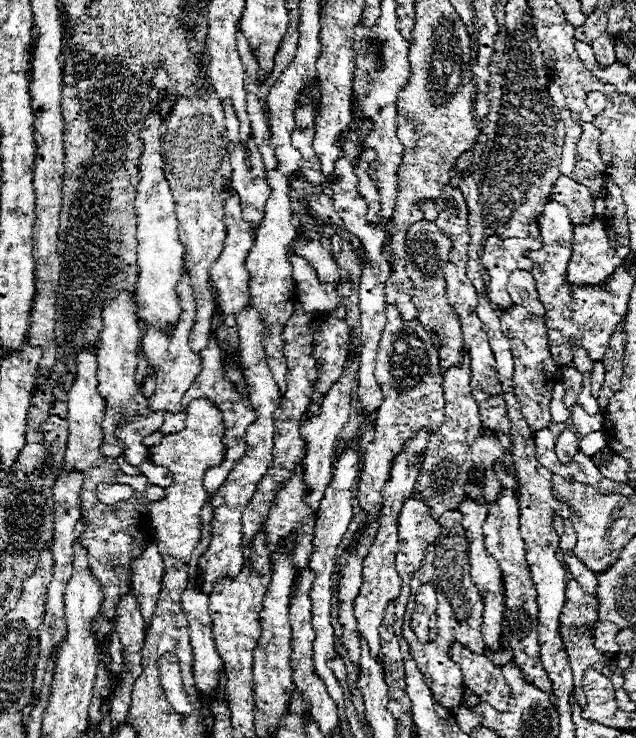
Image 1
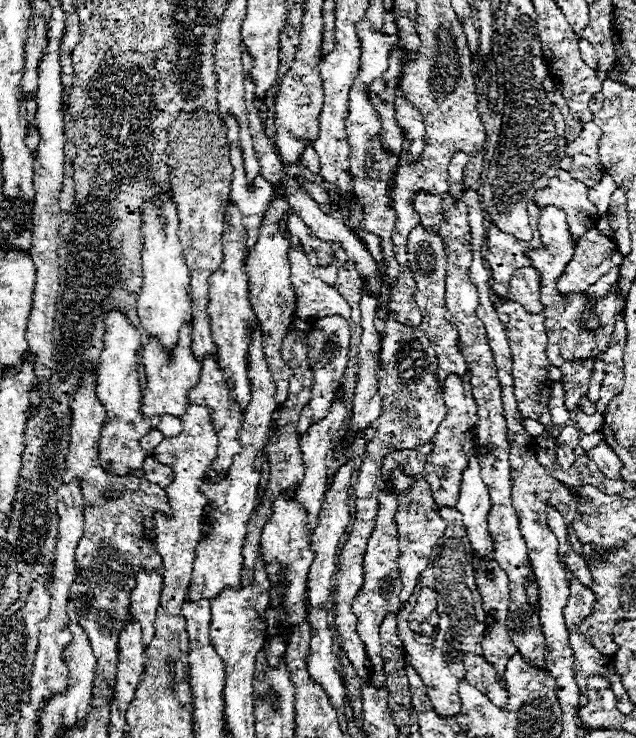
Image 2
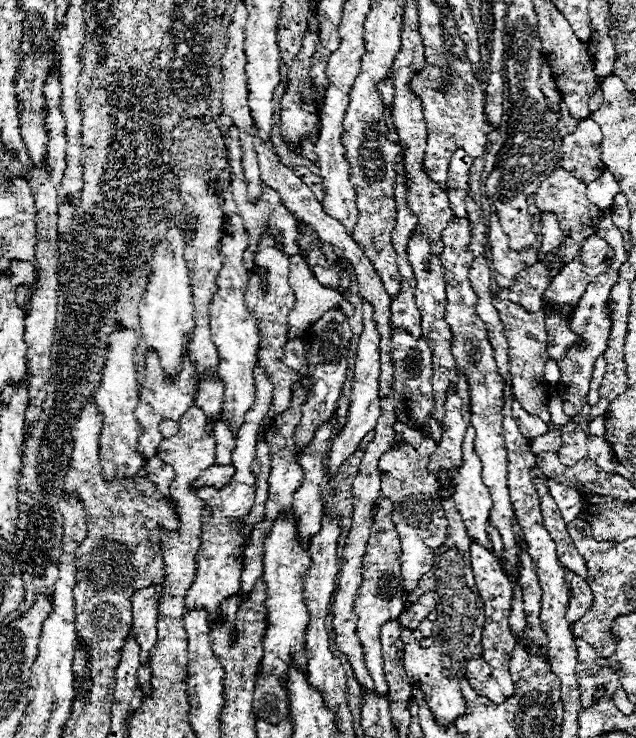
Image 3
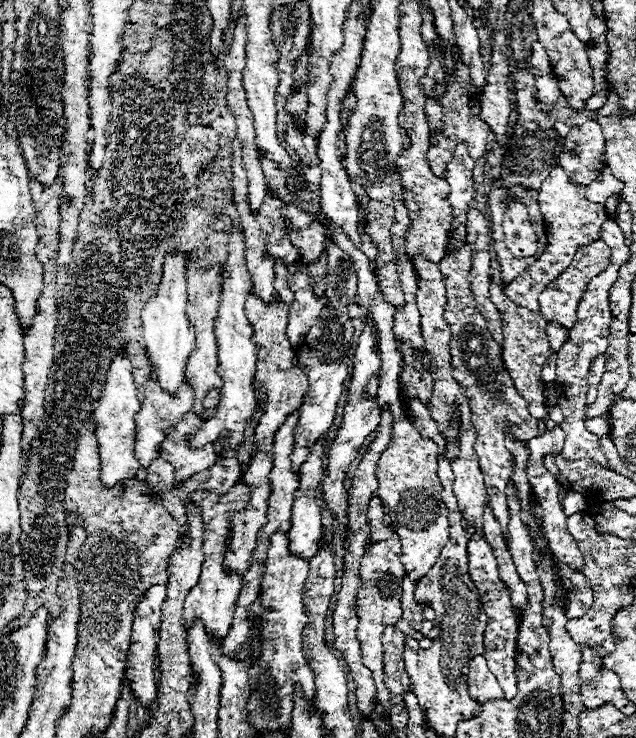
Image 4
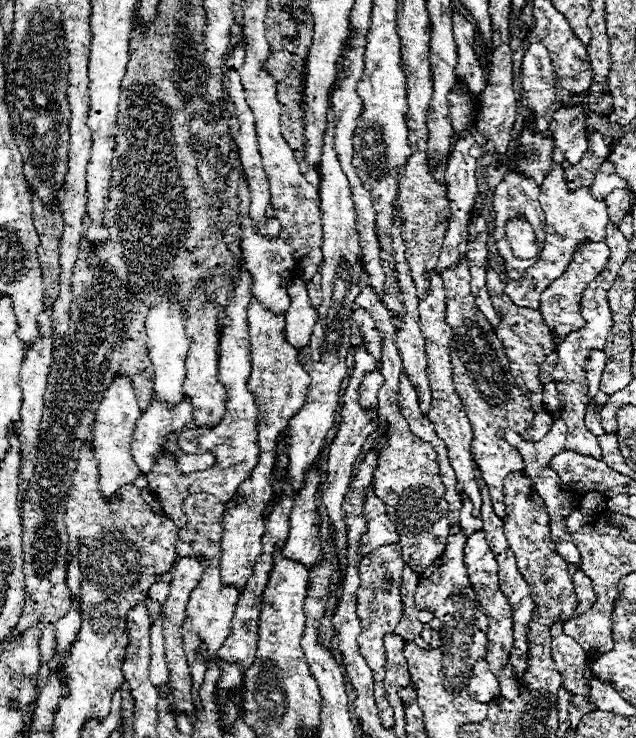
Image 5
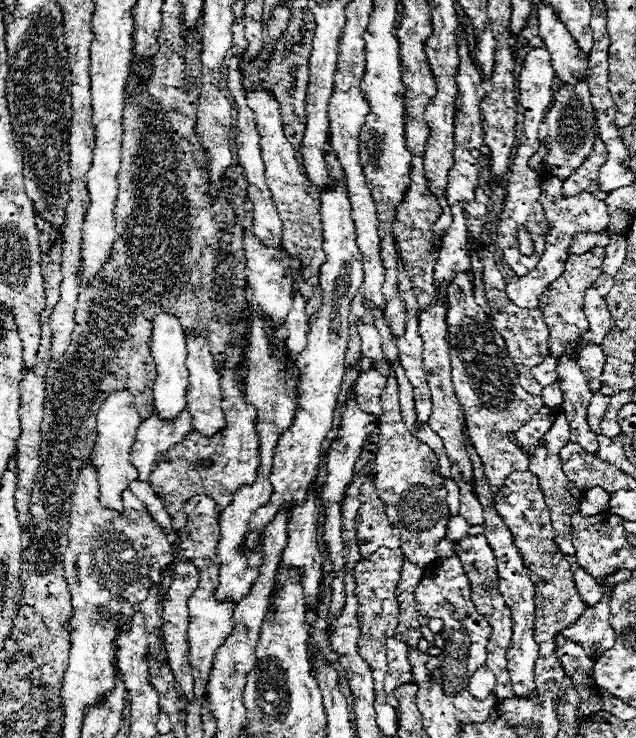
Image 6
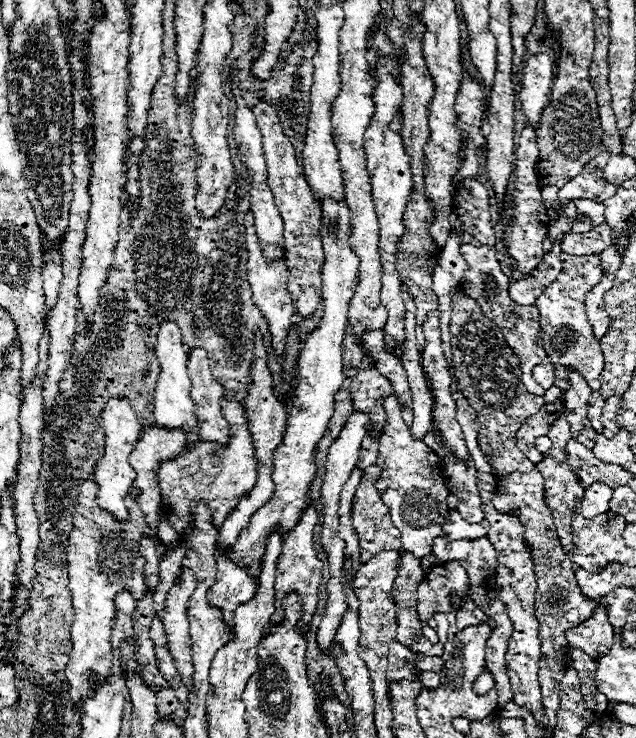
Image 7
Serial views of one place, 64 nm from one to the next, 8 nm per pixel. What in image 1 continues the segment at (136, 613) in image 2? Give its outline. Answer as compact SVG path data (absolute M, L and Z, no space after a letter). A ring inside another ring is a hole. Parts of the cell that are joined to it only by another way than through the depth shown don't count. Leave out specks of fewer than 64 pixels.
M150 542L144 546L140 556L132 560L132 588L140 602L144 624L150 622L152 612L156 608L162 574L164 574L164 560L158 552L156 542Z

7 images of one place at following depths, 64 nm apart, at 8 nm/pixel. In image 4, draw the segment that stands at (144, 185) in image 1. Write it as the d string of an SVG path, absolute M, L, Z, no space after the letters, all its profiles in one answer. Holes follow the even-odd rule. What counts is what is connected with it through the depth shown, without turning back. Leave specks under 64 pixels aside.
M172 250L164 256L162 280L158 284L156 294L142 308L142 336L148 346L150 362L156 366L158 384L166 392L176 392L182 384L186 360L194 348L194 332L186 316L188 304L188 288L186 288L186 258L182 252Z

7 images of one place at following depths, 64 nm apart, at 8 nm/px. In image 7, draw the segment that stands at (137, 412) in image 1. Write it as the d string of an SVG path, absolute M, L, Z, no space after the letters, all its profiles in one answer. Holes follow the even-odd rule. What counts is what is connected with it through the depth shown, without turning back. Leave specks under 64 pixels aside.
M112 398L100 412L100 426L104 428L104 452L102 458L94 466L94 478L98 482L98 506L112 512L118 520L128 520L128 510L124 506L124 498L134 484L136 472L128 462L128 456L138 440L140 424L128 402L128 398Z

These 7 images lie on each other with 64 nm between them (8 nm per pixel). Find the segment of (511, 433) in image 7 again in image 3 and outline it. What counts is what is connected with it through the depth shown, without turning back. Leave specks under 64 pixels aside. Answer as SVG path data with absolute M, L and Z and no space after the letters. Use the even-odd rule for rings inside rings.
M454 216L448 222L448 228L444 228L442 234L442 244L444 244L444 252L442 252L442 264L446 270L446 322L450 324L452 332L454 332L454 342L452 342L452 356L456 358L458 368L464 372L464 376L468 378L468 386L470 386L470 398L472 398L472 426L476 430L476 440L474 440L474 448L476 454L482 462L482 480L488 486L490 494L492 494L492 512L490 512L490 524L500 532L502 544L504 544L504 570L510 574L512 578L512 590L514 590L514 600L512 600L512 612L508 616L508 624L512 628L512 634L516 638L522 638L524 630L528 628L526 622L526 614L524 614L524 600L522 600L522 586L520 586L520 568L518 568L518 556L520 556L520 544L512 532L512 520L514 510L512 510L512 502L510 502L510 494L508 494L508 458L506 458L506 450L504 450L504 428L502 428L502 404L504 404L504 384L502 384L502 376L498 372L496 360L494 360L494 348L488 342L488 332L484 322L476 316L476 304L478 304L478 296L472 290L472 284L468 282L468 268L472 264L472 252L470 248L470 222L468 218L458 218ZM514 402L514 408L512 408L512 414L516 416L516 422L518 422L518 428L524 436L528 438L536 438L536 436L542 436L544 432L548 432L548 424L546 422L540 422L538 418L532 418L528 416L522 406L518 402Z

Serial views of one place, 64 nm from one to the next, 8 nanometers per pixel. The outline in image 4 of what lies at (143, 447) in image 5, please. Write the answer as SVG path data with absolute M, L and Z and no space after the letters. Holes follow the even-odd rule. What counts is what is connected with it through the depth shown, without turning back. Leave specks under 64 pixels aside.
M150 374L150 380L148 380L144 390L146 390L144 392L144 400L142 400L140 412L136 414L136 444L134 444L134 454L140 460L142 468L148 468L148 464L154 458L160 456L160 444L164 440L164 430L168 426L176 426L182 420L182 416L192 410L192 406L194 406L194 392L192 392L192 388L190 388L186 378L184 378L182 386L178 388L178 392L174 392L174 394L164 392L158 386L156 374Z

